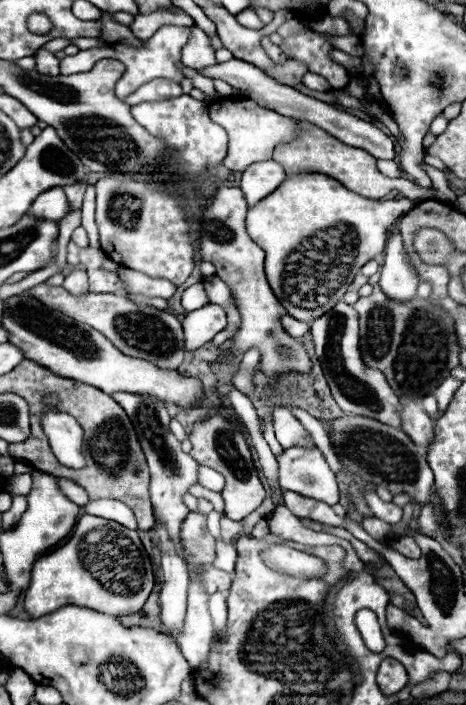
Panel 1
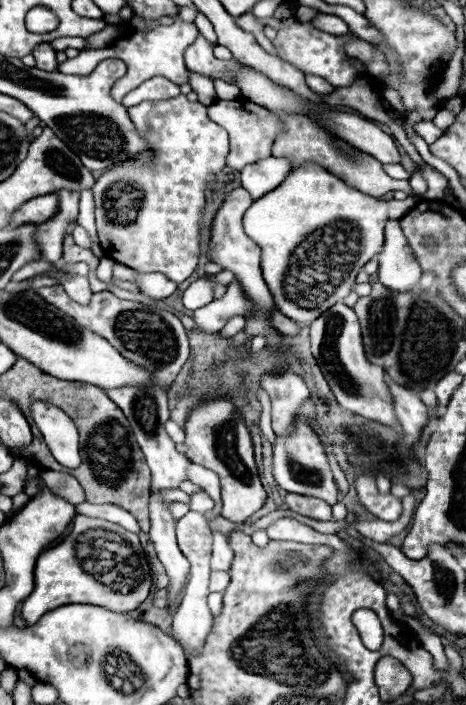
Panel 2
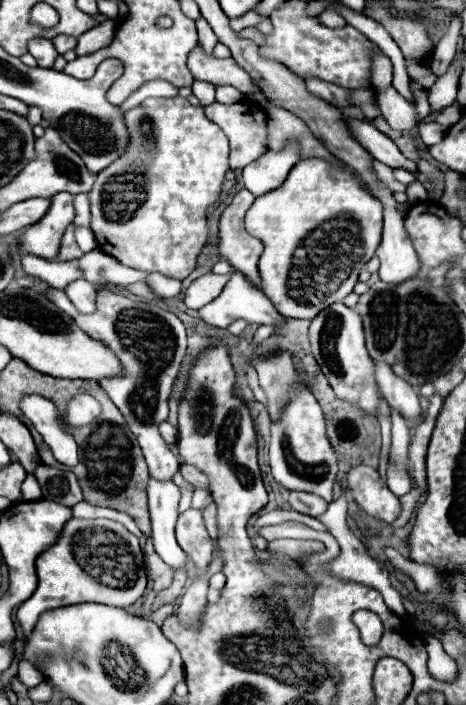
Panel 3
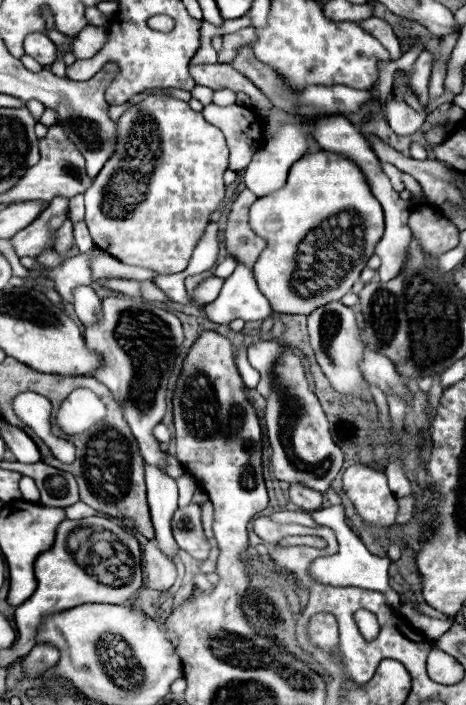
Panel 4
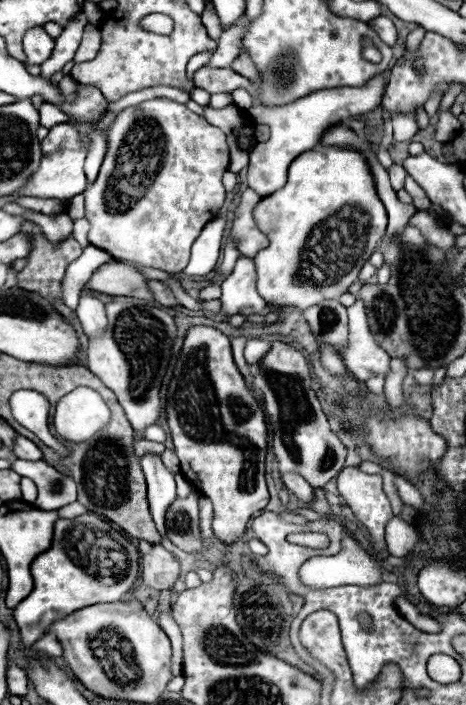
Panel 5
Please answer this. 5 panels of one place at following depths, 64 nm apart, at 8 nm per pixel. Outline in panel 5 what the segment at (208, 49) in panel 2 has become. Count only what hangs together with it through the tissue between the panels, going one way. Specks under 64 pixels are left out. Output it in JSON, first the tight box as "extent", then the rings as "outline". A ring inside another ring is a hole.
{"extent":[194,66,258,98],"outline":[[[202,66],[194,72],[194,84],[198,88],[208,90],[210,94],[218,94],[218,92],[232,92],[238,88],[244,88],[252,94],[252,98],[258,98],[258,92],[254,90],[254,84],[250,84],[248,78],[242,78],[240,74],[236,74],[232,68],[208,68]]]}

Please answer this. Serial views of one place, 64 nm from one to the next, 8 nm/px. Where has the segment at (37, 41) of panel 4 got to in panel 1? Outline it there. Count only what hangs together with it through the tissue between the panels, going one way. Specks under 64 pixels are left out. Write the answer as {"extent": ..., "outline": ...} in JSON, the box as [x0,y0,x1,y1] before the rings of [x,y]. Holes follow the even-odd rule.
{"extent":[36,50,60,76],"outline":[[[38,50],[38,54],[36,54],[36,70],[40,72],[40,74],[44,74],[44,76],[58,76],[60,74],[60,68],[58,68],[58,58],[52,54],[52,52],[48,52],[48,50]]]}

